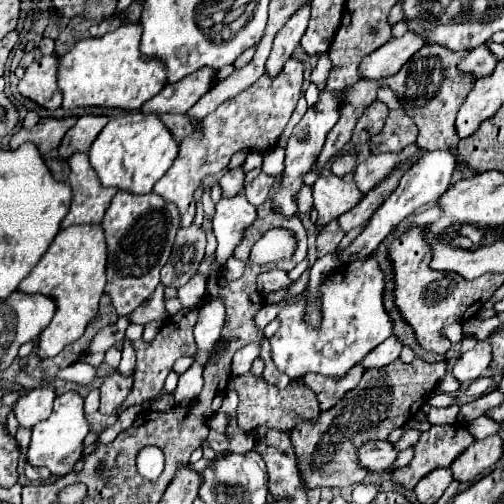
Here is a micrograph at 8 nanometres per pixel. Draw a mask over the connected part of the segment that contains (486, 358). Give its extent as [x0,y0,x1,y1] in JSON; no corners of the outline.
[453,340,491,384]

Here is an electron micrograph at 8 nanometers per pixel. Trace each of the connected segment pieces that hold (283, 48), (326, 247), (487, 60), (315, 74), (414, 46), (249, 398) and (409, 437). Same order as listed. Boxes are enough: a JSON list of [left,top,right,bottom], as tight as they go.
[[265,4,311,76],[317,220,345,256],[459,44,497,80],[311,54,331,92],[361,32,425,80],[229,372,321,432],[394,429,421,452]]

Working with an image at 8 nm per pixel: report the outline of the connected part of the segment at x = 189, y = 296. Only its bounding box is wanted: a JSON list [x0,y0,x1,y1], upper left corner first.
[177,274,205,307]

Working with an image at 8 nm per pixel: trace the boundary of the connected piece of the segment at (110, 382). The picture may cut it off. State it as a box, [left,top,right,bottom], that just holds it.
[99,370,133,416]

